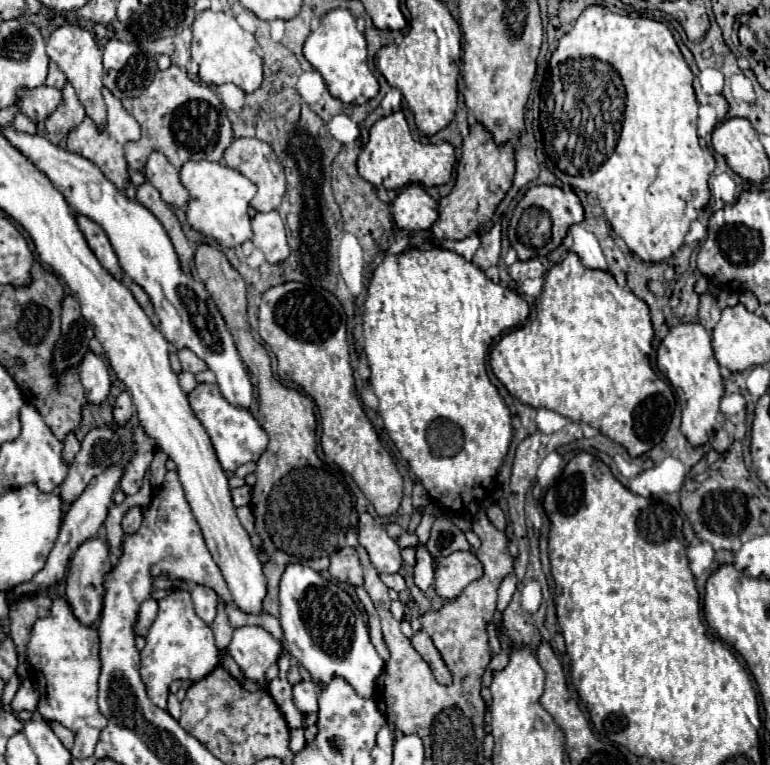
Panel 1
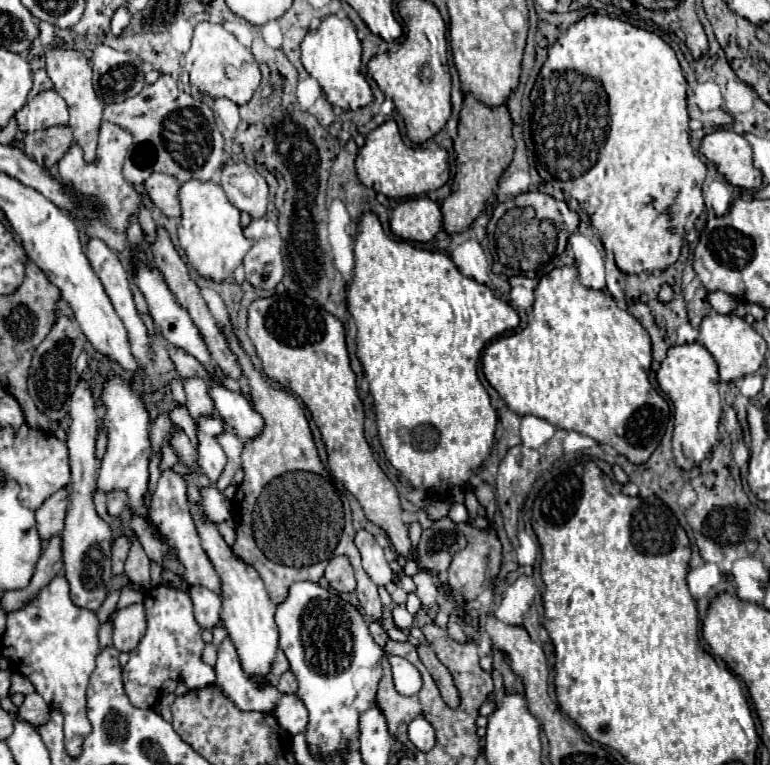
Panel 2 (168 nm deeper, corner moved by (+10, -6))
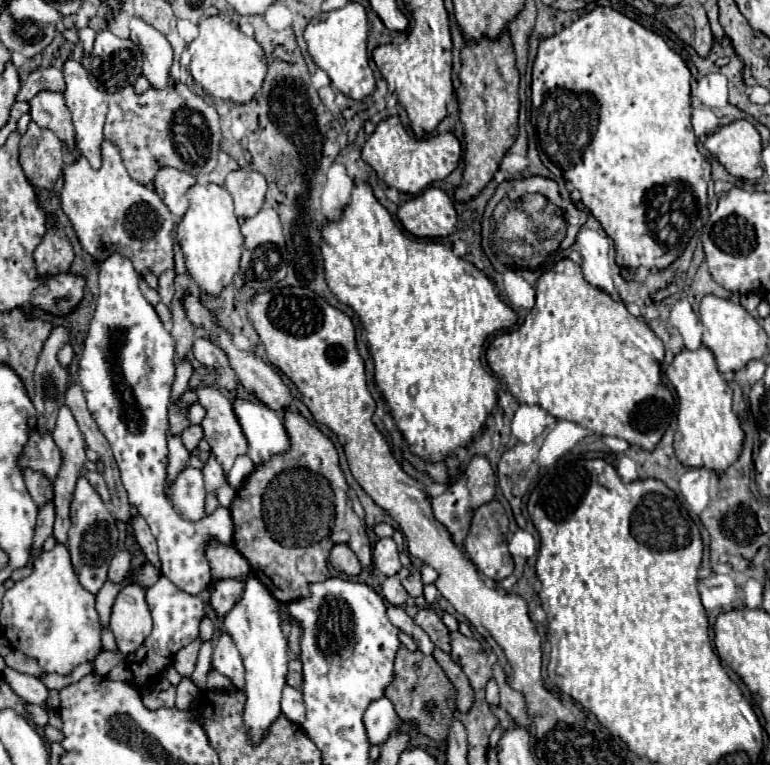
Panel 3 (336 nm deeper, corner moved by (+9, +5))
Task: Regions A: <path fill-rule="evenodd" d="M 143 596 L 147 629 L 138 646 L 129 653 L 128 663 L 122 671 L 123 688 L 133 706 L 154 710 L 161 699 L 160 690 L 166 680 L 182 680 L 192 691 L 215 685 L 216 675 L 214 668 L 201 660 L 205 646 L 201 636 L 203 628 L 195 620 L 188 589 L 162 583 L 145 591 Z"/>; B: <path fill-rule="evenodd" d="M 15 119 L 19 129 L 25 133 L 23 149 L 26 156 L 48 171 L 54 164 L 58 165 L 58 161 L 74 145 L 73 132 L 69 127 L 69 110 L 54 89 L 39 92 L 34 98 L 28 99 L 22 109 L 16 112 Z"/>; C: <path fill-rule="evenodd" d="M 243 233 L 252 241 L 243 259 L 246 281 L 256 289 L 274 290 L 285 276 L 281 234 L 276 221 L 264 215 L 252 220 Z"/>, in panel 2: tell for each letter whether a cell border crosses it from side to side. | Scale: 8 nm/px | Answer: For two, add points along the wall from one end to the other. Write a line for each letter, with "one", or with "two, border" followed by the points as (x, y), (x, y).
A: one
B: two, border (68, 126), (54, 125), (25, 133)
C: one

